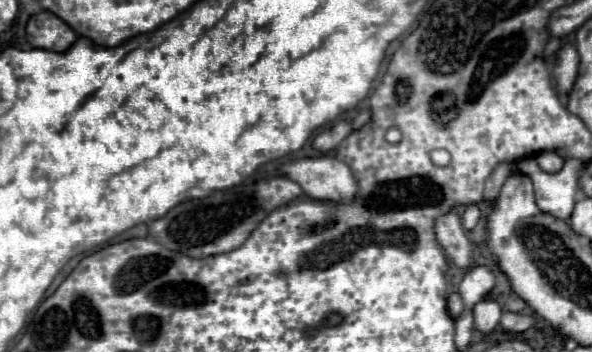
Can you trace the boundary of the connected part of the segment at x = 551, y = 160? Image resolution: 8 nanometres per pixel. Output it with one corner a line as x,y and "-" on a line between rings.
541,152
541,154
537,154
537,164
541,166
543,172
559,172
563,158
557,156
555,152

